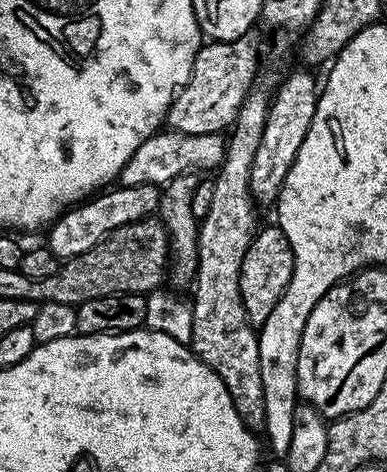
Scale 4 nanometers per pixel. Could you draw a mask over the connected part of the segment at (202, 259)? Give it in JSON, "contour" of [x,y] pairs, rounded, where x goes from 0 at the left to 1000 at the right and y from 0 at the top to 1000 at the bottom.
{"contour":[[[682,153],[656,167],[612,254],[597,265],[581,301],[581,341],[548,375],[556,411],[545,417],[545,445],[535,445],[514,470],[509,591],[494,612],[496,742],[527,771],[556,784],[556,792],[566,792],[566,801],[576,801],[576,818],[587,818],[587,835],[597,835],[623,892],[656,911],[682,909],[685,845],[669,775],[667,706],[643,684],[628,631],[618,623],[618,572],[628,564],[628,538],[638,538],[638,521],[649,521],[667,481],[664,458],[654,451],[659,426],[649,411],[649,343],[659,343],[659,318],[669,318],[669,292],[680,292],[680,267],[690,258],[695,214],[705,210],[721,176],[721,161],[711,155]]]}

